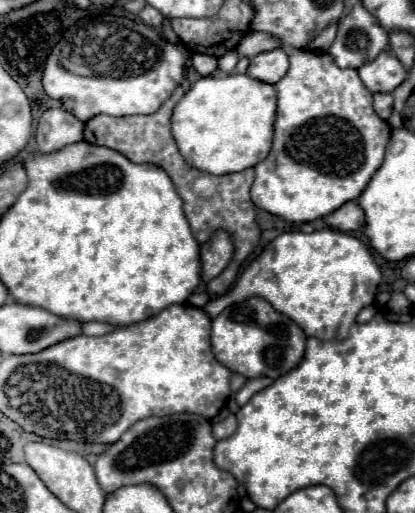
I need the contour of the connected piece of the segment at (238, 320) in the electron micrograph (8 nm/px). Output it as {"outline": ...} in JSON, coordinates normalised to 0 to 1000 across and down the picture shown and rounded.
{"outline":[[[598,583],[588,591],[545,598],[516,626],[511,626],[511,684],[520,700],[545,712],[549,719],[612,739],[612,735],[675,735],[708,719],[737,673],[737,653],[728,641],[699,626],[694,618],[665,610],[651,591],[636,583]]]}

